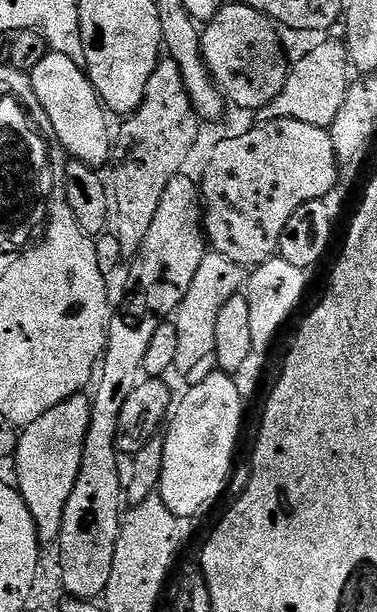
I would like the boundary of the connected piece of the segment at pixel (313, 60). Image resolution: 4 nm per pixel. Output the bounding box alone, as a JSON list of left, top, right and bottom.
[257,41,352,128]

